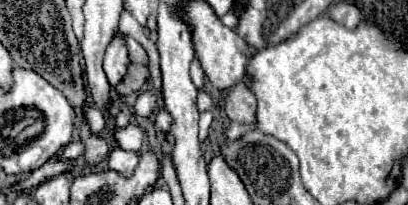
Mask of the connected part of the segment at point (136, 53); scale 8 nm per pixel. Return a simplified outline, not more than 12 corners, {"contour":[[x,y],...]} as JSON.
{"contour":[[125,37],[131,63],[147,65],[147,53],[133,37]]}

